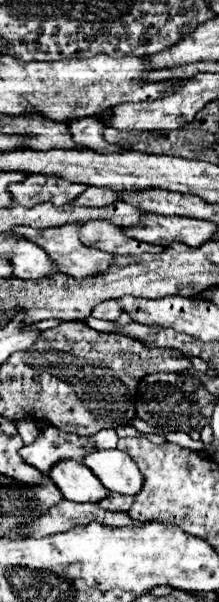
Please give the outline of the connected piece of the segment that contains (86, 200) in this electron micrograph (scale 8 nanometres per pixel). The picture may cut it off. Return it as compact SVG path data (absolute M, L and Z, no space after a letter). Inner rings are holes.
M88 187L76 203L84 207L106 207L108 203L114 203L118 199L118 193L108 189L108 187Z

